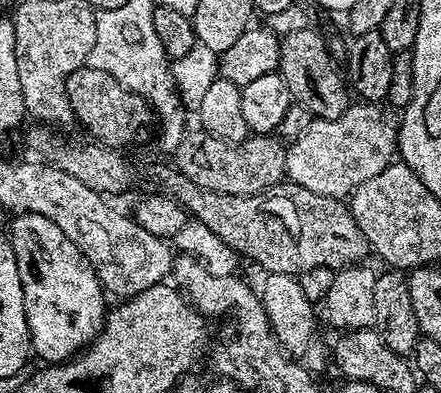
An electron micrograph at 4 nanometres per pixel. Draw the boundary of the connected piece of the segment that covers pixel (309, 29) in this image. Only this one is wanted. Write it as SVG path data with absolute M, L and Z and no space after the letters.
M312 25L294 29L283 36L280 72L295 100L309 106L315 118L340 119L352 104L352 95L343 74L341 77L325 39Z

